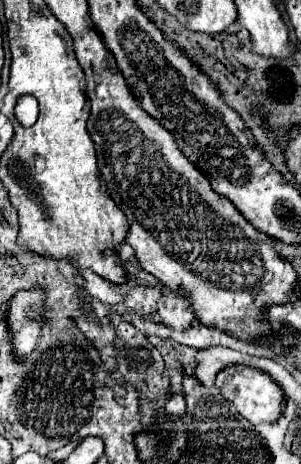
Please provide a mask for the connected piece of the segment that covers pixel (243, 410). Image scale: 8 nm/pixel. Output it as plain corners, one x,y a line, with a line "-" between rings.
227,366
217,374
217,386
221,388
223,396
233,402
237,412
247,418
251,424
273,422
281,414
281,388
261,370
249,366

